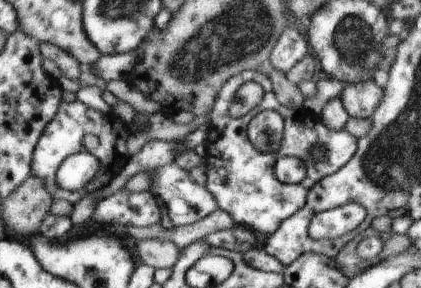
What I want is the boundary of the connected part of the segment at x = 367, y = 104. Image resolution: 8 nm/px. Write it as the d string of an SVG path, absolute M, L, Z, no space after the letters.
M367 82L365 86L345 86L339 98L351 118L369 118L383 98L383 88L375 82Z

